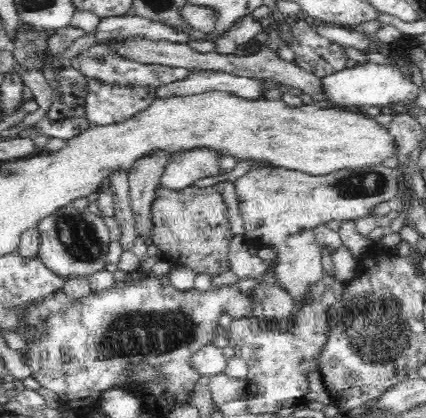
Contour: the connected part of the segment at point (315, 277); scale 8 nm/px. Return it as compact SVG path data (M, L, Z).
M383 164L362 166L362 168L344 168L344 170L336 170L336 172L320 176L313 176L298 170L262 166L262 168L248 170L236 180L237 201L240 206L240 216L244 220L244 238L258 250L266 248L275 252L278 264L273 270L273 280L281 288L287 290L294 301L295 310L303 305L302 297L308 294L308 288L322 280L322 254L316 243L316 229L325 226L330 220L340 223L348 222L348 220L355 221L372 213L376 204L380 202L392 203L397 196L397 182L398 173Z

